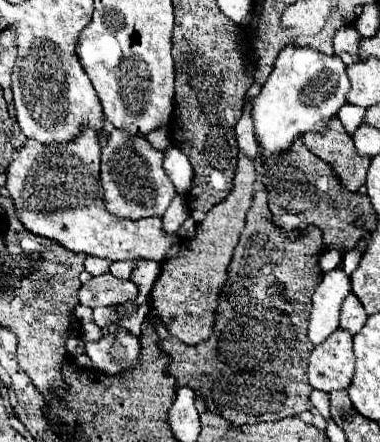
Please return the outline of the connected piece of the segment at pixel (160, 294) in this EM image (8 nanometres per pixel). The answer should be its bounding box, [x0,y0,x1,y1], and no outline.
[152,151,256,345]

